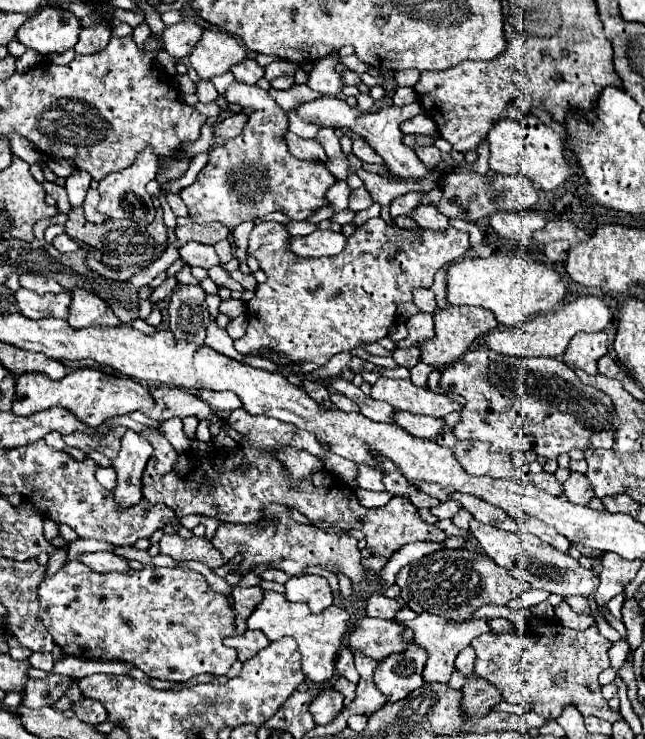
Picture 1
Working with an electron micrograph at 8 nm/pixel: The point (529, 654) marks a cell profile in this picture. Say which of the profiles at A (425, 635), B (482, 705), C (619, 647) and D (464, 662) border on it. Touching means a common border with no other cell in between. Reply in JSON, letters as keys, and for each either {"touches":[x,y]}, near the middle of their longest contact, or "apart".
{"A":{"touches":[479,635]},"B":{"touches":[492,683]},"C":{"touches":[608,655]},"D":{"touches":[474,658]}}

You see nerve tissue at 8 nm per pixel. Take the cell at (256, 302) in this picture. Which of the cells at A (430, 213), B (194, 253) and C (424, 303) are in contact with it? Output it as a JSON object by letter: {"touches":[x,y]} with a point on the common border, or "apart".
{"A":{"touches":[433,229]},"B":"apart","C":{"touches":[416,288]}}

